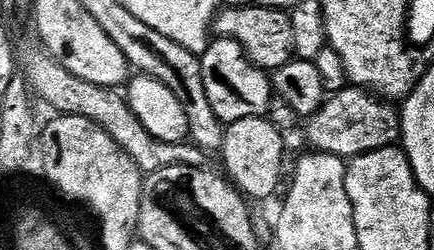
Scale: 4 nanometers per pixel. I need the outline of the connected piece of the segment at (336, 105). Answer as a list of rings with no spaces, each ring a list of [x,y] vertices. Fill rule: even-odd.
[[[347,86],[340,96],[326,101],[306,121],[307,140],[316,152],[328,152],[331,156],[354,158],[366,152],[398,145],[401,140],[401,116],[398,111],[386,108],[382,99],[376,98],[368,89]]]

